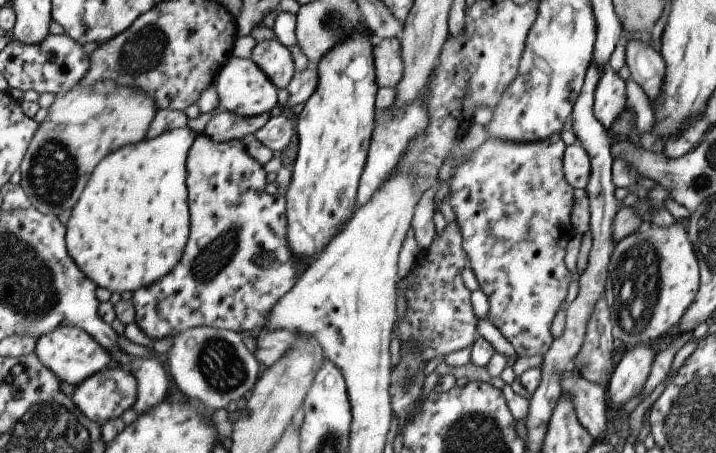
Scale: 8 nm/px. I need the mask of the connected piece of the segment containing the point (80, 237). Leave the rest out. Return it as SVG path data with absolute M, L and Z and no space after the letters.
M185 126L180 129L169 129L152 139L143 138L143 140L139 142L125 145L124 147L106 154L87 177L87 182L85 183L79 198L75 201L75 204L70 211L69 219L64 226L64 243L67 254L69 254L71 260L77 265L77 268L91 280L91 282L96 284L97 287L108 290L110 293L133 292L134 290L149 286L149 284L155 282L158 278L165 276L165 274L177 264L177 261L182 255L186 240L188 239L189 213L188 202L186 201L185 159L195 135L197 135L197 133L192 132Z

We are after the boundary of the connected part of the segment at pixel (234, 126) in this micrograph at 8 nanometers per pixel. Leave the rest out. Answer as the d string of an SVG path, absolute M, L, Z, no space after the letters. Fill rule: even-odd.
M223 111L213 115L202 130L209 138L217 142L240 140L248 134L253 134L269 117L271 113L263 113L254 117L241 117Z

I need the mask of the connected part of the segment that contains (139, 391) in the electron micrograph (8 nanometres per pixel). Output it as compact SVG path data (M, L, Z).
M131 356L130 363L125 366L127 370L135 377L136 380L136 401L133 403L132 409L136 414L142 415L146 411L150 411L157 406L165 396L167 396L167 388L171 382L163 364L159 364L159 360L154 358L136 358Z

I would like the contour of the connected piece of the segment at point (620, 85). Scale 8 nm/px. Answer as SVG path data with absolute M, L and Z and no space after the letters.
M608 64L605 65L594 90L592 113L606 130L627 105L625 89L624 81Z

